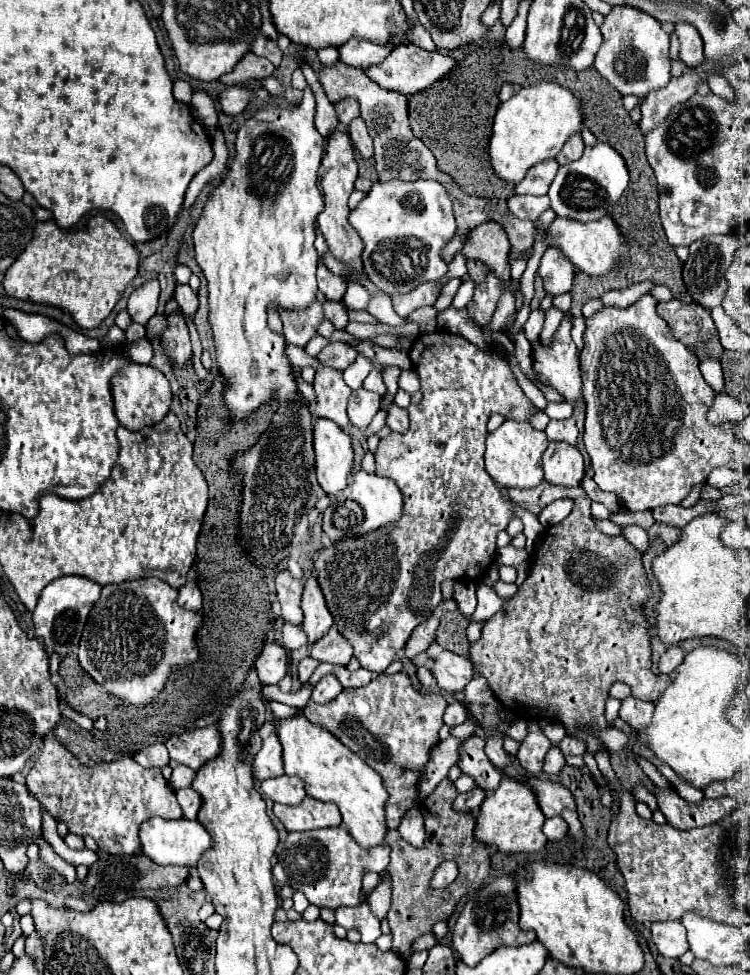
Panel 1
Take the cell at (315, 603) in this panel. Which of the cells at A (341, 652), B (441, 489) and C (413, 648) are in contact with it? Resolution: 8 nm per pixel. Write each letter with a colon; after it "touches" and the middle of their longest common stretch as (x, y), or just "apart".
A: touches (322, 635)
B: touches (325, 598)
C: apart

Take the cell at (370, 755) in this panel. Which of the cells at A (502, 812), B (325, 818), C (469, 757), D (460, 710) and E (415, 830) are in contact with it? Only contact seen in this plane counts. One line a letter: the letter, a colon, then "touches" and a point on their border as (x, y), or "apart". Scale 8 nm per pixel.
A: apart
B: apart
C: apart
D: touches (443, 714)
E: touches (405, 814)

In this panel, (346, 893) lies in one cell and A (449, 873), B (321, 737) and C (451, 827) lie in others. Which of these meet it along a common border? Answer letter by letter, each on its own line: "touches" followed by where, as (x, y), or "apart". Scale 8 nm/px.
A: apart
B: touches (356, 843)
C: touches (389, 862)

